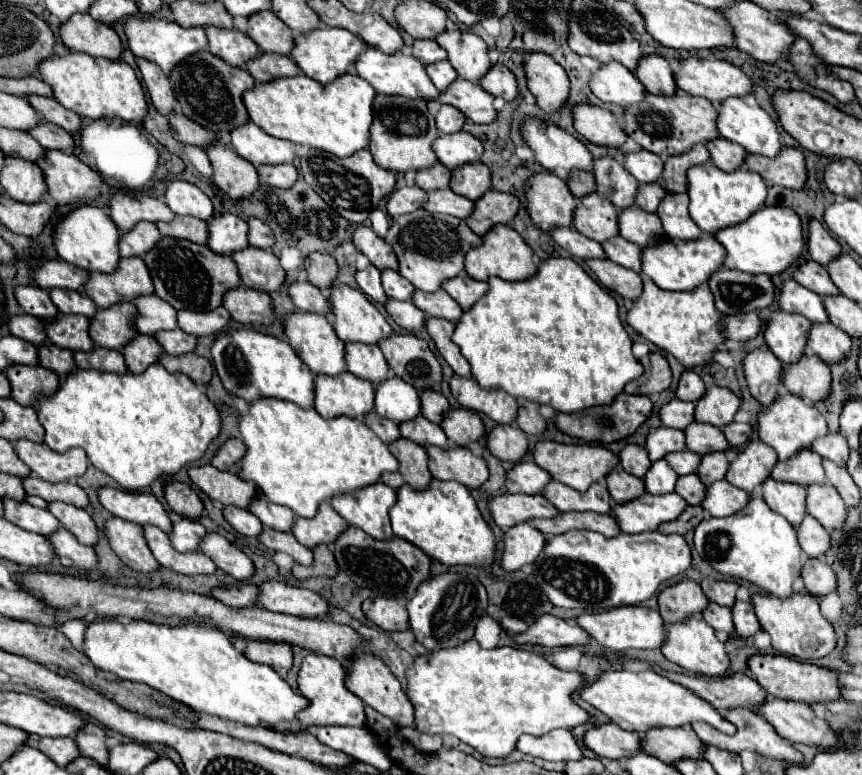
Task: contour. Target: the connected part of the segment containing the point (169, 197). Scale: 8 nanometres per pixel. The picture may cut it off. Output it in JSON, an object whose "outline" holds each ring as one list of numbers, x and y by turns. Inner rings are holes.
{"outline":[[173,181,167,185,165,201,175,215,189,215,203,221,211,221,215,217,215,209,211,199,193,183]]}

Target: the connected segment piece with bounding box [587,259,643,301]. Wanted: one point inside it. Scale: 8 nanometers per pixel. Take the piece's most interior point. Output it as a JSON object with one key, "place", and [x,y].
{"place":[623,281]}

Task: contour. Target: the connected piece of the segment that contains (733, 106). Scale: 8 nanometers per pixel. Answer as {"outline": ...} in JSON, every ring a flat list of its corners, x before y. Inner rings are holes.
{"outline":[[746,95,745,97,729,97,729,101,723,101,721,109,719,109,717,129,725,139,743,145,753,155,777,157,783,149,783,141,781,141,781,135,777,131,777,125,767,111,750,104,749,101,753,101,753,99,755,100,753,95]]}

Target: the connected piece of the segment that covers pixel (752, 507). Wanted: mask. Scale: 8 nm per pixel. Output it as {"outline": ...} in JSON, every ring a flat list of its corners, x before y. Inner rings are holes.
{"outline":[[753,497,753,501,735,515,703,519,695,529,695,549,701,559,721,575,749,581,781,599,793,595,793,581,801,577,803,569,803,551,797,541,797,531,785,521,785,517,773,513,759,497]]}

